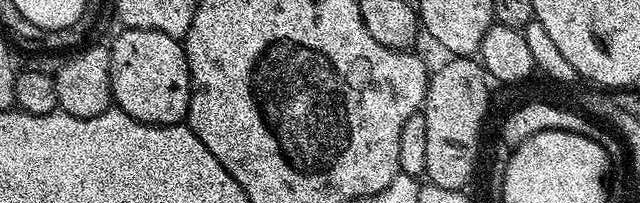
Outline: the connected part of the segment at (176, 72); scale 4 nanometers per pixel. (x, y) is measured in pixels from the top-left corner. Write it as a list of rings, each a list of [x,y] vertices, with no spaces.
[[[124,28],[121,36],[110,44],[110,82],[112,83],[112,99],[115,107],[121,112],[130,114],[143,124],[179,124],[188,115],[192,79],[188,73],[188,59],[184,53],[183,43],[170,34],[162,34],[158,30],[142,30],[141,28]]]

